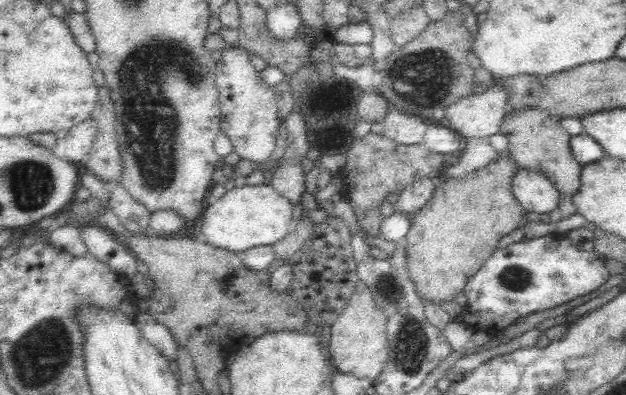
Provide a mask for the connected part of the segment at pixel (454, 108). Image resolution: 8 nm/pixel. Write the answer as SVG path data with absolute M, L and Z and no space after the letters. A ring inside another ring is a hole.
M493 82L482 93L471 93L445 110L443 122L461 137L484 138L500 132L500 122L509 109L503 84Z

